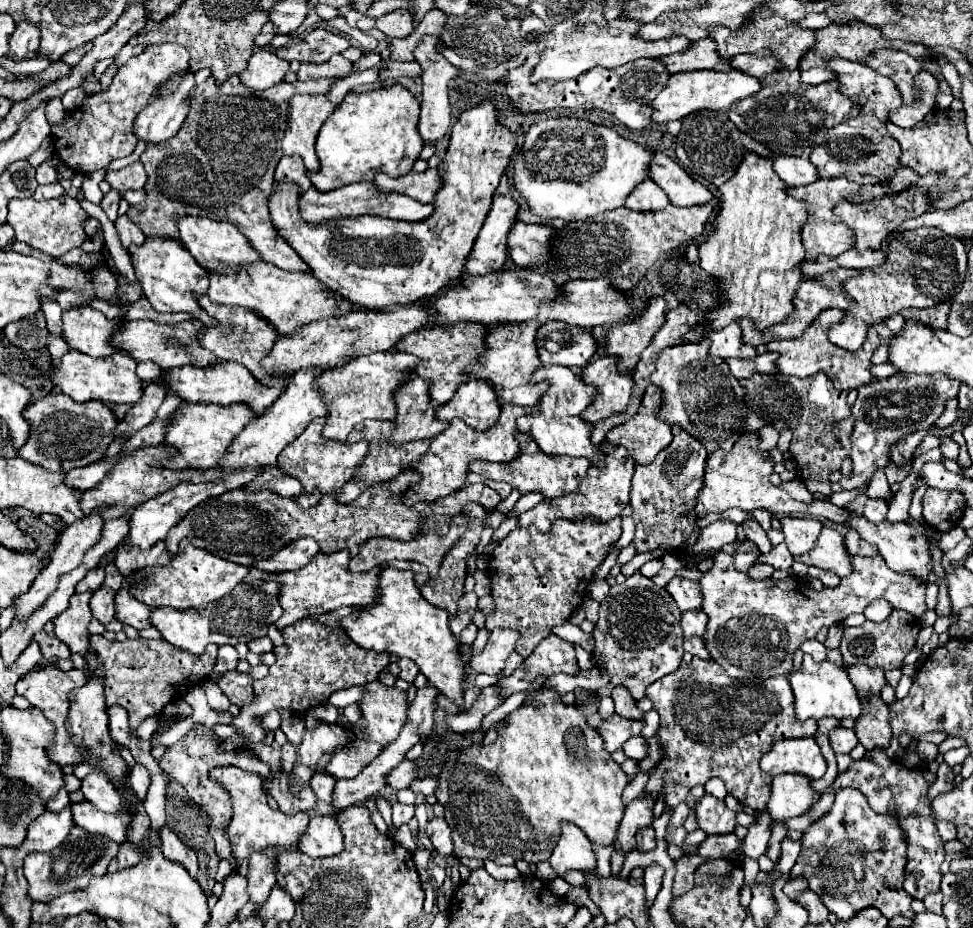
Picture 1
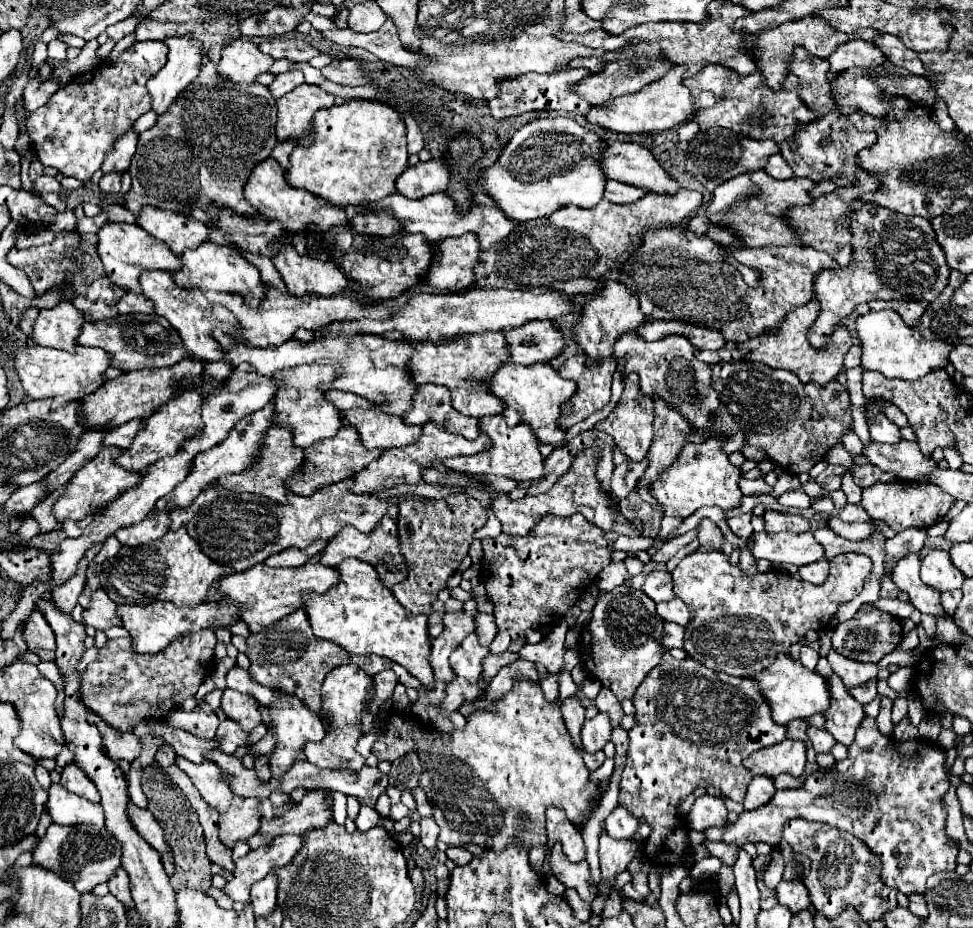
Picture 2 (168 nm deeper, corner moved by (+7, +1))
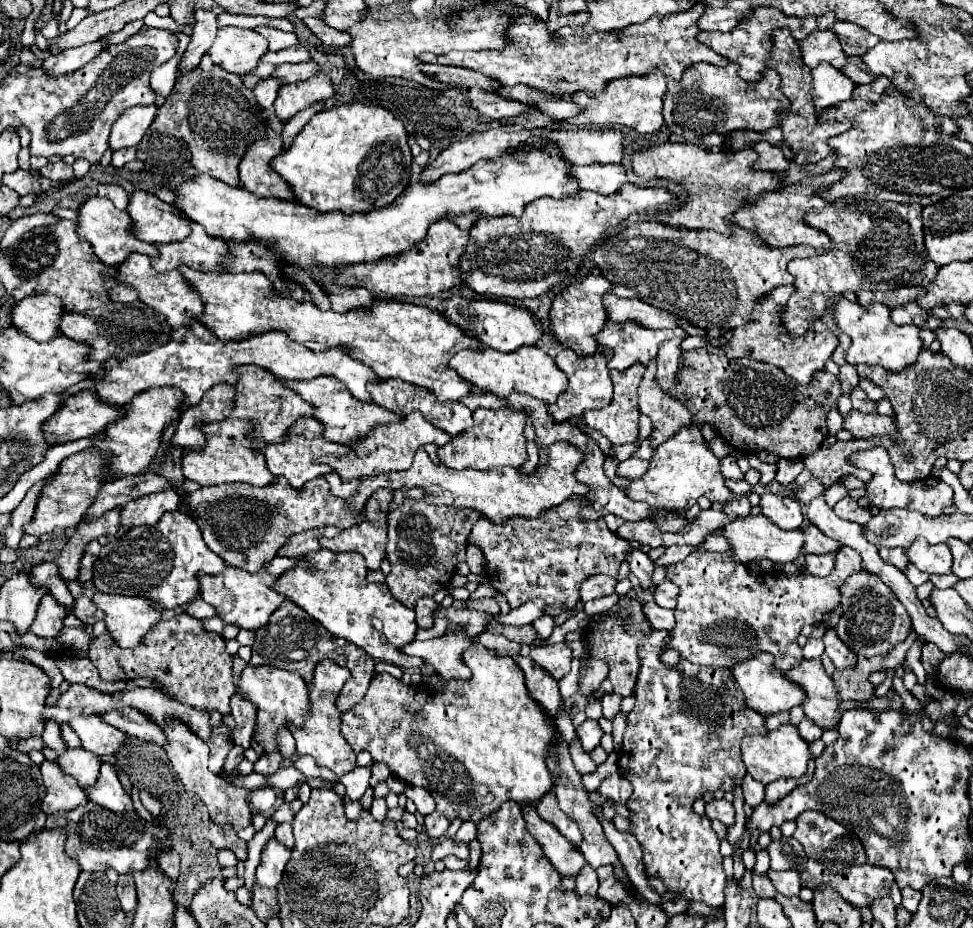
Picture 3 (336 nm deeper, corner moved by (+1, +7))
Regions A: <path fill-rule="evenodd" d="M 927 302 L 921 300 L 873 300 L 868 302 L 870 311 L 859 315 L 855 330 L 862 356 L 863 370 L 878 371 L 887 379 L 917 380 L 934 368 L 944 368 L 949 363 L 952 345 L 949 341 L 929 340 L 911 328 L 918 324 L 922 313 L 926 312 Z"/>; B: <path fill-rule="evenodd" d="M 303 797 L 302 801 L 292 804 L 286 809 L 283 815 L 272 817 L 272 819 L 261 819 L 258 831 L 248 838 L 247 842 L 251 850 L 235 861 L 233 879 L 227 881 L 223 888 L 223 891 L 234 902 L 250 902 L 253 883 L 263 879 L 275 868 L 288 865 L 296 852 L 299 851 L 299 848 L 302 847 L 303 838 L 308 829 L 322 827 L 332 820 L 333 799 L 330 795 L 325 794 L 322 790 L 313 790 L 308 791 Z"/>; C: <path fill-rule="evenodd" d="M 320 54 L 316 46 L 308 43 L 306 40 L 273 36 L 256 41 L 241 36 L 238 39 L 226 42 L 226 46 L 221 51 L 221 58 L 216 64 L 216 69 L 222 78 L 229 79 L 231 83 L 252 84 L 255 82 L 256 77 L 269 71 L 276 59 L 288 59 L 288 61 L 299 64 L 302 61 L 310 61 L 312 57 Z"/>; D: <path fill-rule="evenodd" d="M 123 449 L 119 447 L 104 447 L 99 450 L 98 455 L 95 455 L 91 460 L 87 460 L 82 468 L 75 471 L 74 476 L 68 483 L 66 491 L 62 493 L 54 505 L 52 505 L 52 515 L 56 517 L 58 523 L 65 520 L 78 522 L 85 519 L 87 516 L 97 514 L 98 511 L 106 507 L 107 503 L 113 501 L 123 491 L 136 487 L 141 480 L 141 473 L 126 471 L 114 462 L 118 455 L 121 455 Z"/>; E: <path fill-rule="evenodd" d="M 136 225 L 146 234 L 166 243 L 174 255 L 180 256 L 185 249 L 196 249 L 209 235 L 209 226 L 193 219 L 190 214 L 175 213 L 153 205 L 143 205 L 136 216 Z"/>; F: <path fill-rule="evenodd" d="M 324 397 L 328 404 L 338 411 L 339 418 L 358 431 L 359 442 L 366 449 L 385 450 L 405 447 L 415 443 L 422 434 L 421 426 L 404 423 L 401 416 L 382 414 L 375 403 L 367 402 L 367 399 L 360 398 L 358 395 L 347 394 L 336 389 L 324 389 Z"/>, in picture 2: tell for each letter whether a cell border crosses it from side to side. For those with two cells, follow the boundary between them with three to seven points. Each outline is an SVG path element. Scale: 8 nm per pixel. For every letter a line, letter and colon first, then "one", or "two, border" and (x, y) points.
A: two, border (871, 310), (881, 308), (892, 309), (910, 326)
B: two, border (303, 835), (297, 833), (277, 834), (268, 842), (251, 850)
C: two, border (258, 41), (257, 46), (275, 59)
D: one
E: one
F: one

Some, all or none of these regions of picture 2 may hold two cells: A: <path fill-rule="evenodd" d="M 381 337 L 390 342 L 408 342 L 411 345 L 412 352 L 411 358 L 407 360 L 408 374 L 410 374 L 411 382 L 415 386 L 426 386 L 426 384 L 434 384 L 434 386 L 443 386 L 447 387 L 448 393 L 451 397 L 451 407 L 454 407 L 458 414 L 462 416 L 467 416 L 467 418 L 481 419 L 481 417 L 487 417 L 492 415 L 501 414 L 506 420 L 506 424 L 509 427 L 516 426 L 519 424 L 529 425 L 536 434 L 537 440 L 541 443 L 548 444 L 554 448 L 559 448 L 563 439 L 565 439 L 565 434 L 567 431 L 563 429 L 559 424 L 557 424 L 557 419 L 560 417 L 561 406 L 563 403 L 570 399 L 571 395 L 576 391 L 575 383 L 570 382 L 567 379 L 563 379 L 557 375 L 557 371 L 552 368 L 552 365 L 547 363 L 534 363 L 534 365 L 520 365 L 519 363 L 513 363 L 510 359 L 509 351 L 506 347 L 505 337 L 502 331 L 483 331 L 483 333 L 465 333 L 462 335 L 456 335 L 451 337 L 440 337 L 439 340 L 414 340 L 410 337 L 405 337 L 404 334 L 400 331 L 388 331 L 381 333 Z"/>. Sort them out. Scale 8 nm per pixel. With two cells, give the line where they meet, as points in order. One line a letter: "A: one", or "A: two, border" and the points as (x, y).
A: two, border (509, 359), (490, 375), (472, 382), (474, 387), (481, 385), (502, 404), (501, 413)

